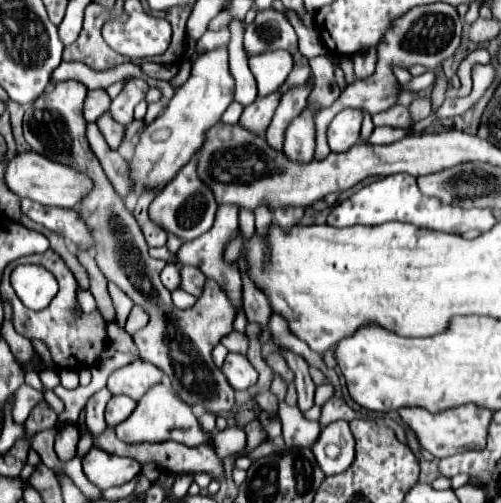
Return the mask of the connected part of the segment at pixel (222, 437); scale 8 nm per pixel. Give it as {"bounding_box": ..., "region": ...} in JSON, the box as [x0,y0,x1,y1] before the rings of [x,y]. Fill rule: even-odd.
{"bounding_box":[212,426,246,458],"region":[[[228,426],[212,438],[212,448],[218,458],[226,458],[230,454],[238,454],[246,448],[246,432],[238,426]]]}

